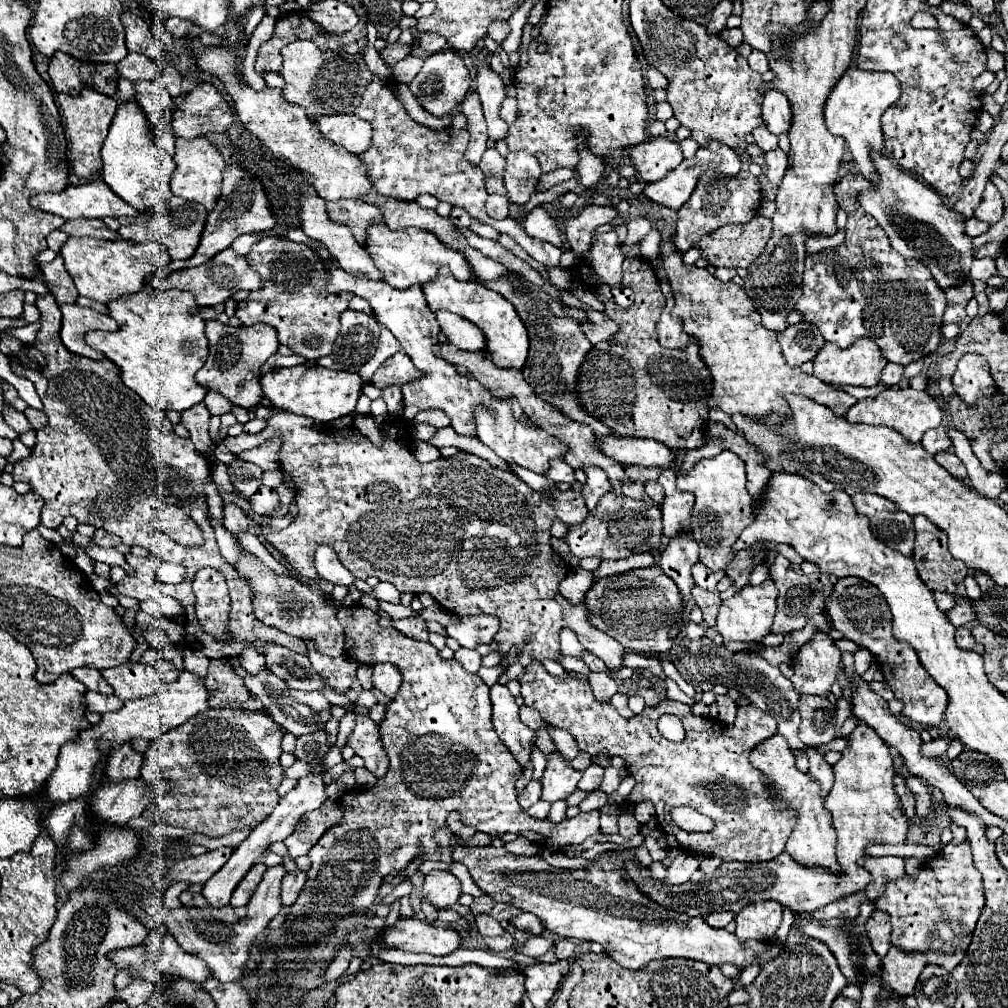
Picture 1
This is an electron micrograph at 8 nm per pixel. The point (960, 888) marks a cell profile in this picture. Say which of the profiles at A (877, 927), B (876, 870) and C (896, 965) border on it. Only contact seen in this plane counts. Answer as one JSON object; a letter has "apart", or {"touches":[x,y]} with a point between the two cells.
{"A":{"touches":[889,921]},"B":{"touches":[887,884]},"C":{"touches":[911,953]}}

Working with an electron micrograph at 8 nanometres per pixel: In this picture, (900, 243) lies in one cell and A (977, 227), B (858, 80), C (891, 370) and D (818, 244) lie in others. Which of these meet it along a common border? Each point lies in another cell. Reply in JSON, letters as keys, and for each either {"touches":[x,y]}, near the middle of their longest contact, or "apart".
{"A":{"touches":[965,232]},"B":{"touches":[873,166]},"C":"apart","D":"apart"}

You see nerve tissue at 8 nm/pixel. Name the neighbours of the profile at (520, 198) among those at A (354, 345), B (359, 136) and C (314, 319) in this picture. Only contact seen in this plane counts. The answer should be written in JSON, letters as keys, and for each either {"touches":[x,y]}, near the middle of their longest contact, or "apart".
{"A":"apart","B":"apart","C":"apart"}

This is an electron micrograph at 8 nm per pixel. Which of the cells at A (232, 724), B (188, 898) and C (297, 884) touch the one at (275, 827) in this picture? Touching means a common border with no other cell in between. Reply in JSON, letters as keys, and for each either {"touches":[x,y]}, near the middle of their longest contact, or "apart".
{"A":{"touches":[268,815]},"B":{"touches":[207,901]},"C":"apart"}

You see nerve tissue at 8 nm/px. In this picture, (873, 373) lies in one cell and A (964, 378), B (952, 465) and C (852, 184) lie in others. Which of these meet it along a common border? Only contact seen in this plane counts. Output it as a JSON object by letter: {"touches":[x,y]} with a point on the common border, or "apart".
{"A":"apart","B":"apart","C":{"touches":[856,341]}}

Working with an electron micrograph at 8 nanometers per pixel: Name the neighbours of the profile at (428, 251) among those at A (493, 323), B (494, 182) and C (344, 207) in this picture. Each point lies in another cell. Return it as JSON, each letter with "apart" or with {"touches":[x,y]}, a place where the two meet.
{"A":{"touches":[450,272]},"B":"apart","C":{"touches":[367,229]}}

